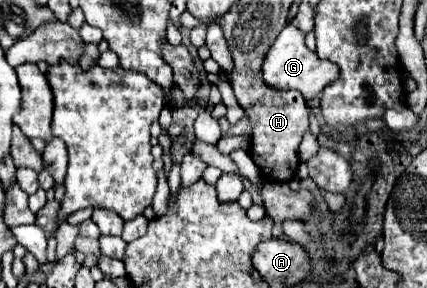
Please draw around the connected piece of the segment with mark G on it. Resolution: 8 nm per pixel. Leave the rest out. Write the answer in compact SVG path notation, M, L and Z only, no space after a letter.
M288 23L282 29L282 33L276 37L274 45L270 47L270 53L266 55L262 71L264 71L266 83L270 83L276 89L296 89L304 95L304 99L316 97L328 83L338 79L338 73L340 73L336 63L318 59L318 55L306 47L304 35L294 23Z

